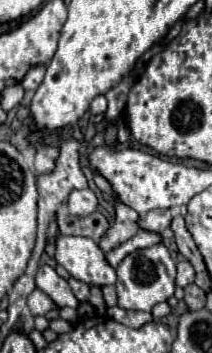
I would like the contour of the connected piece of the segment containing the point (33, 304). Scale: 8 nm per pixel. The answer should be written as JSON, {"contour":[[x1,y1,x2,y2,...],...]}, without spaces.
{"contour":[[34,289,32,293,30,293,30,297,28,297,28,309,30,309,30,313,36,317,36,315,46,315,48,311,52,311,52,309,56,309,56,303,46,295,46,293,42,293,40,289]]}

